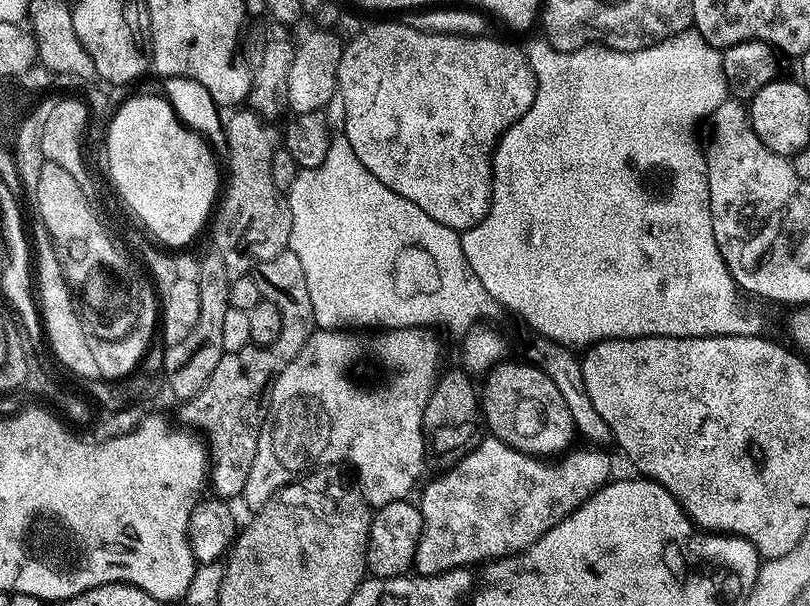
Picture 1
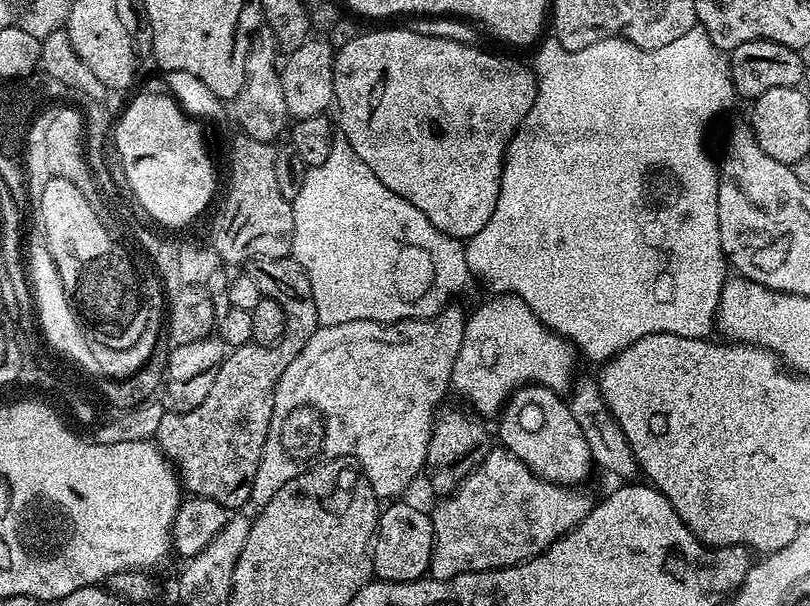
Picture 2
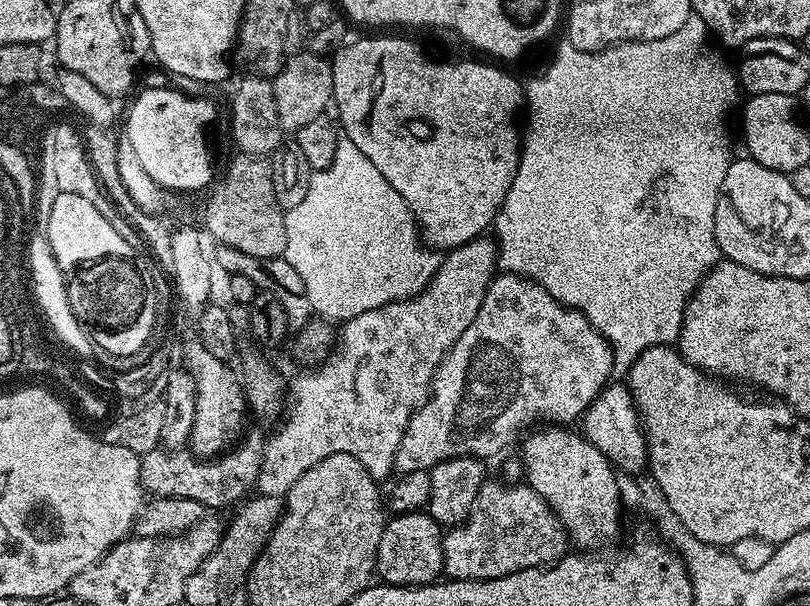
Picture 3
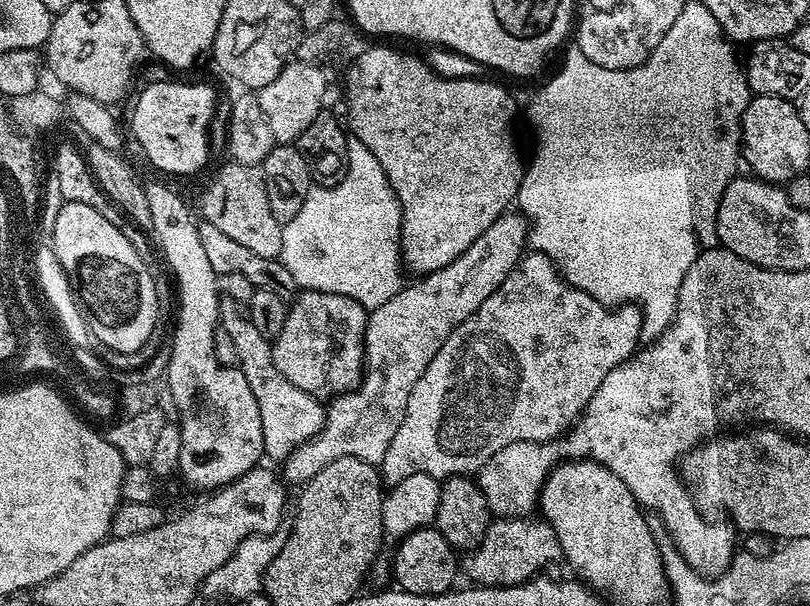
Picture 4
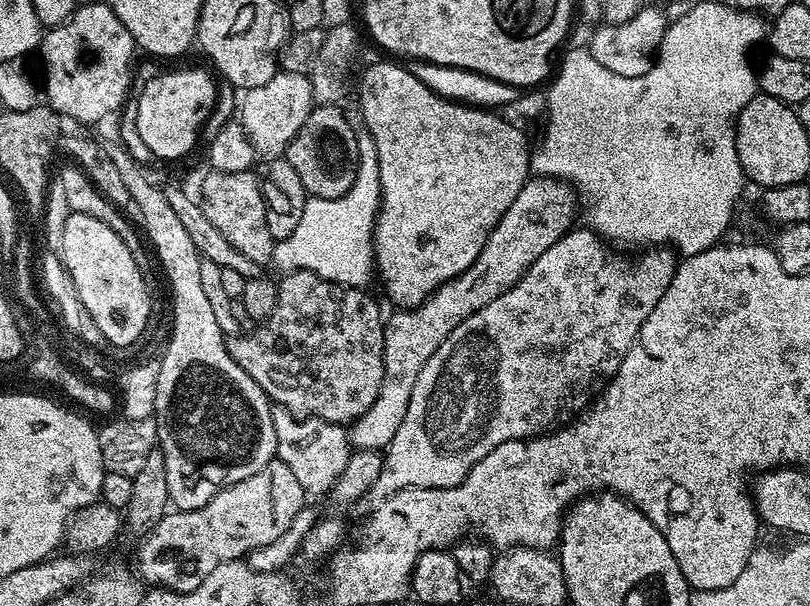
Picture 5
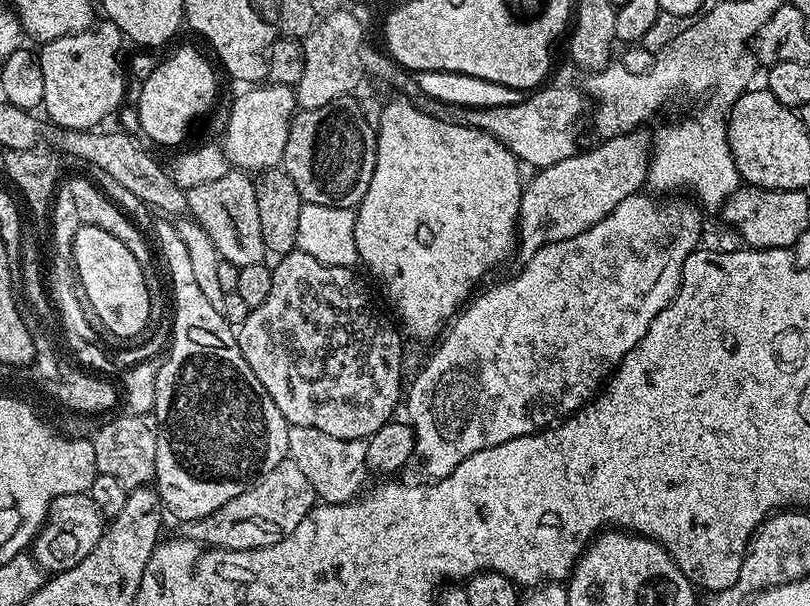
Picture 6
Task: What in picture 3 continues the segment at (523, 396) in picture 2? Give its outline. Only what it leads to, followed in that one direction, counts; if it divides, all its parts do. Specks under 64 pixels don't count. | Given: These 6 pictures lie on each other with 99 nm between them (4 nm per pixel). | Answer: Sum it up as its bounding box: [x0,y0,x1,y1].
[522,426,620,550]

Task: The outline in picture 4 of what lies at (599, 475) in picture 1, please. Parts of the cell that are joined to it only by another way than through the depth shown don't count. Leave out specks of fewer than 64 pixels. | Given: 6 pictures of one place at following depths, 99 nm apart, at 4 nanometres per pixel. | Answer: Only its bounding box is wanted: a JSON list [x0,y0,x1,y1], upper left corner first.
[462,518,564,587]

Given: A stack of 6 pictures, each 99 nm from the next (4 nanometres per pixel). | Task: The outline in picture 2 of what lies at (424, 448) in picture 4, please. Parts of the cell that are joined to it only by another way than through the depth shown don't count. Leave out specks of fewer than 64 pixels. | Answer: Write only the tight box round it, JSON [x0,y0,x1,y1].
[451,294,578,418]

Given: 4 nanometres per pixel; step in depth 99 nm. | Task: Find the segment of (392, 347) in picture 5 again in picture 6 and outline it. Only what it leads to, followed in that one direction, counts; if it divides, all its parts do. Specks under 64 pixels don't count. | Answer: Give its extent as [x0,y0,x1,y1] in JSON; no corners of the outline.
[518,130,650,258]

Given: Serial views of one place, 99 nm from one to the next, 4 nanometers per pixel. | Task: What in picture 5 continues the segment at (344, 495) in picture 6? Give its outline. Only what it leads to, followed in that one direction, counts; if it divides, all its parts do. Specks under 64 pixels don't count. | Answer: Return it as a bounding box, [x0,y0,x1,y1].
[273,406,352,496]

